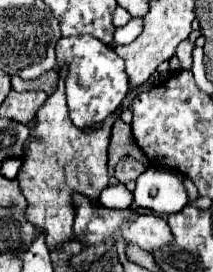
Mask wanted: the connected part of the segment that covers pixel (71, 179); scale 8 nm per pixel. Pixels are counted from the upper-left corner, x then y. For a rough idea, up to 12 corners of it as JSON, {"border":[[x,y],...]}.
{"border":[[60,69],[18,173],[26,219],[48,249],[72,239],[70,195],[108,187],[122,105],[76,129]]}

